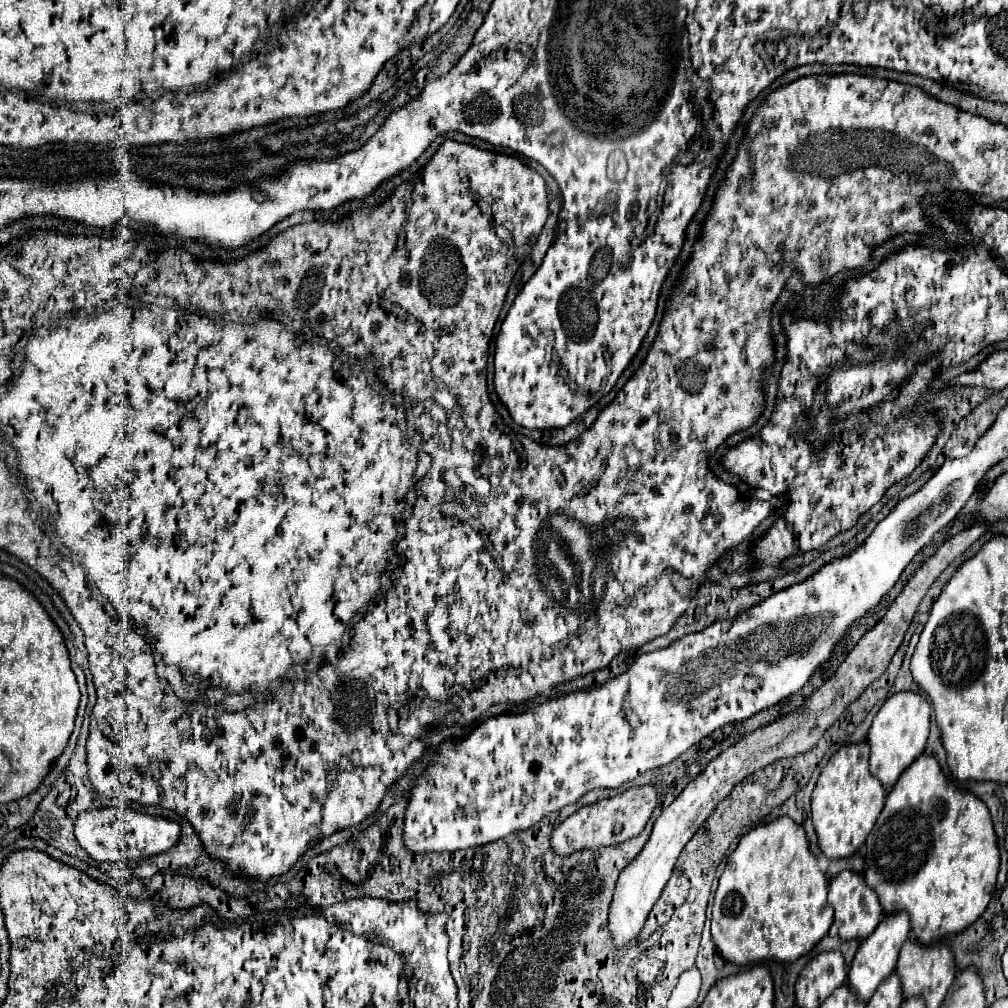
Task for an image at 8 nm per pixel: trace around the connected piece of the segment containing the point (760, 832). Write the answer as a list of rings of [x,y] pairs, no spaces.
[[[782,816],[756,826],[742,836],[736,850],[728,856],[718,882],[712,908],[716,950],[724,960],[738,966],[744,956],[794,962],[810,952],[834,922],[832,908],[826,904],[826,892],[828,878],[820,870],[800,824]]]

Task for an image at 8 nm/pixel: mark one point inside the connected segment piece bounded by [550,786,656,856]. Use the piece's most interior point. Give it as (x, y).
(609, 822)

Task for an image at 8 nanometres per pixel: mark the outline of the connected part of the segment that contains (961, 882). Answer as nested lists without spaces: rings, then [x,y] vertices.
[[[920,754],[912,766],[908,766],[908,770],[904,770],[904,774],[898,778],[896,786],[892,788],[892,792],[886,798],[884,810],[878,818],[878,822],[874,824],[874,830],[870,832],[868,840],[866,840],[866,870],[864,870],[864,880],[868,882],[868,886],[872,886],[878,894],[878,900],[884,908],[886,914],[896,912],[896,910],[906,910],[910,914],[910,922],[912,922],[912,932],[916,934],[916,938],[924,944],[928,942],[936,942],[940,938],[944,938],[946,934],[958,934],[960,930],[966,930],[988,906],[990,898],[992,898],[992,890],[996,886],[996,874],[998,874],[998,864],[1000,864],[1000,854],[998,854],[998,846],[996,846],[996,834],[992,828],[992,820],[990,820],[990,812],[986,808],[986,804],[976,798],[970,792],[960,792],[942,772],[938,760],[932,754]]]

